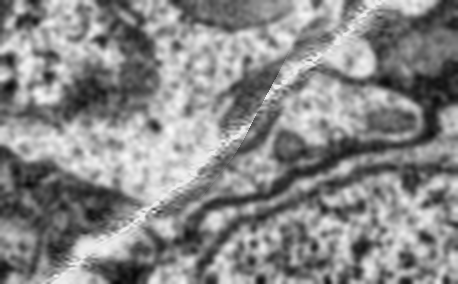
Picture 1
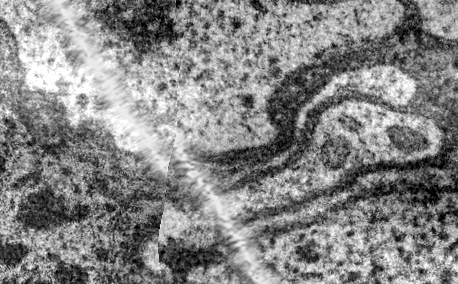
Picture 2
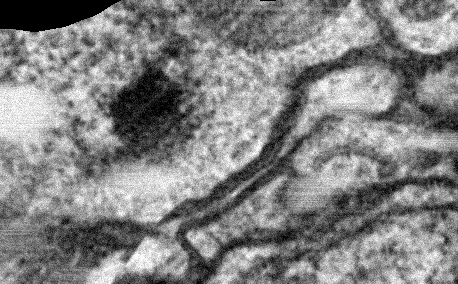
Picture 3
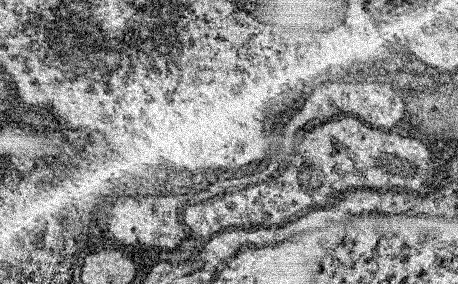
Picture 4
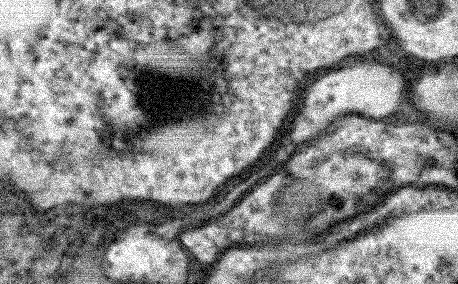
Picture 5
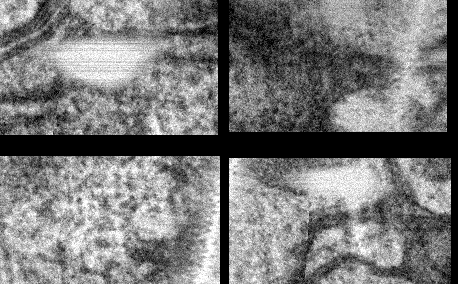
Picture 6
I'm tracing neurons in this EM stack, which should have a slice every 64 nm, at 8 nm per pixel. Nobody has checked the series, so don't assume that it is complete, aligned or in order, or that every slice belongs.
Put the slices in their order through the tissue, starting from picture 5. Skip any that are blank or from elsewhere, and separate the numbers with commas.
5, 3, 6, 1, 4, 2

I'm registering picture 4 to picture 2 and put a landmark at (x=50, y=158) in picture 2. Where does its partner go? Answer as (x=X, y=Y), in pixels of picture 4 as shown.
(x=8, y=123)

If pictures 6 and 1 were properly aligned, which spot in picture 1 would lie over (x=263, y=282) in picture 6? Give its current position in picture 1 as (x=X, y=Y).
(x=211, y=120)

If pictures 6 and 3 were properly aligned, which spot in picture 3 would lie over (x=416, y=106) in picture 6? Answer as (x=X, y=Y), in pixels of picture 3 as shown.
(x=198, y=258)

